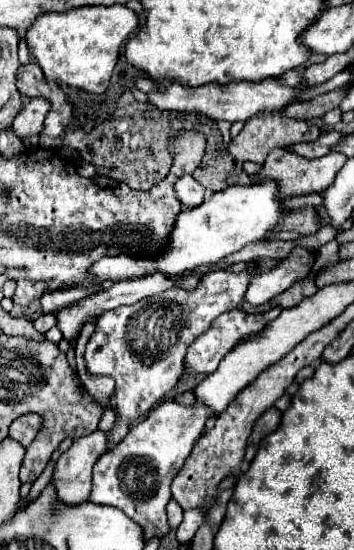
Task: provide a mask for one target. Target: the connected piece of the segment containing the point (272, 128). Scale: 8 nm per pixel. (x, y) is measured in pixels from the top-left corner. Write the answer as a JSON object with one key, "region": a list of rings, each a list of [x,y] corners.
{"region":[[[279,110],[277,112],[263,112],[257,114],[255,118],[249,118],[243,126],[243,130],[227,144],[227,152],[239,160],[239,162],[255,162],[255,164],[263,164],[267,154],[273,148],[285,148],[297,142],[315,142],[315,138],[319,138],[319,126],[307,120],[295,120],[295,118],[287,118],[283,116]]]}

